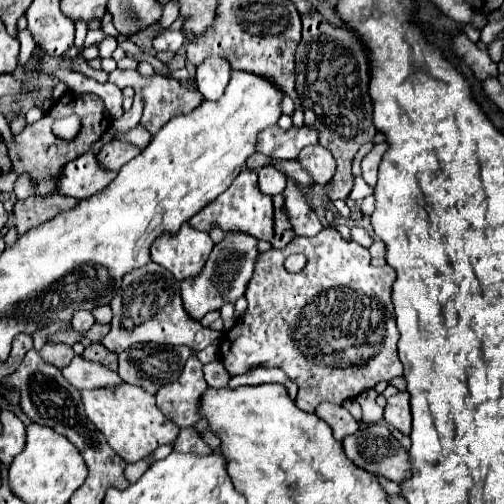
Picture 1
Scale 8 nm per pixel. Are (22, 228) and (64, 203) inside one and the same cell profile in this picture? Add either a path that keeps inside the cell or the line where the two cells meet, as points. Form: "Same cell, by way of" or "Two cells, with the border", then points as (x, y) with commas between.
Same cell, by way of (38, 216)

